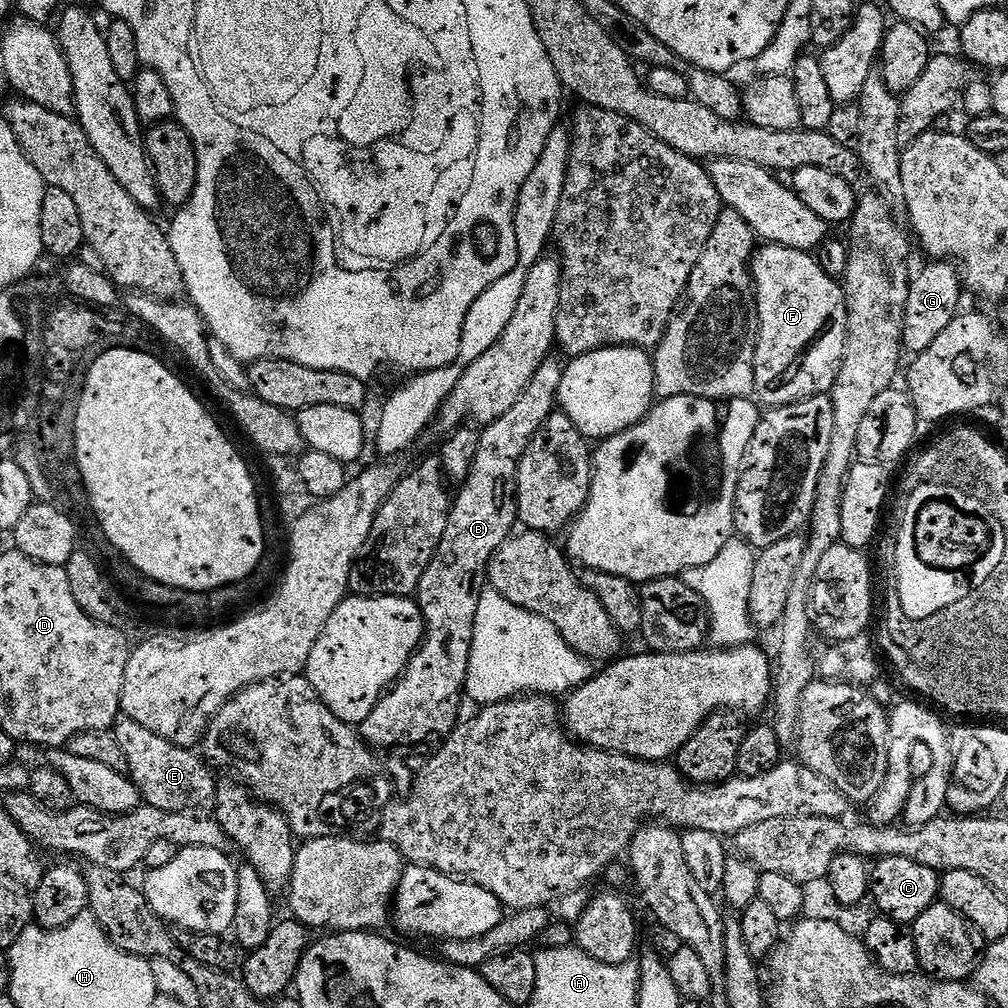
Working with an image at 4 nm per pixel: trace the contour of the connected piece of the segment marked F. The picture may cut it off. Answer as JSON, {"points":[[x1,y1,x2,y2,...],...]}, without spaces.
{"points":[[765,243,750,261,757,323,754,396,768,408,781,408,809,400,811,396,831,393,840,373,840,368,832,364,832,368,812,368,800,374,820,342,830,338,830,346,845,347,848,337,844,289,824,273,823,266,814,257,807,252]]}

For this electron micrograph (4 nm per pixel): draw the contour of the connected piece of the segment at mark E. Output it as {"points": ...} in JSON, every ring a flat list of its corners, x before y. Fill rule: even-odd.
{"points":[[123,714,113,725,112,731,122,748,125,765,128,764,129,777,147,805,164,810,183,808,187,812,213,807,218,780,212,777,213,769,199,755,195,756,195,751,179,747]]}

